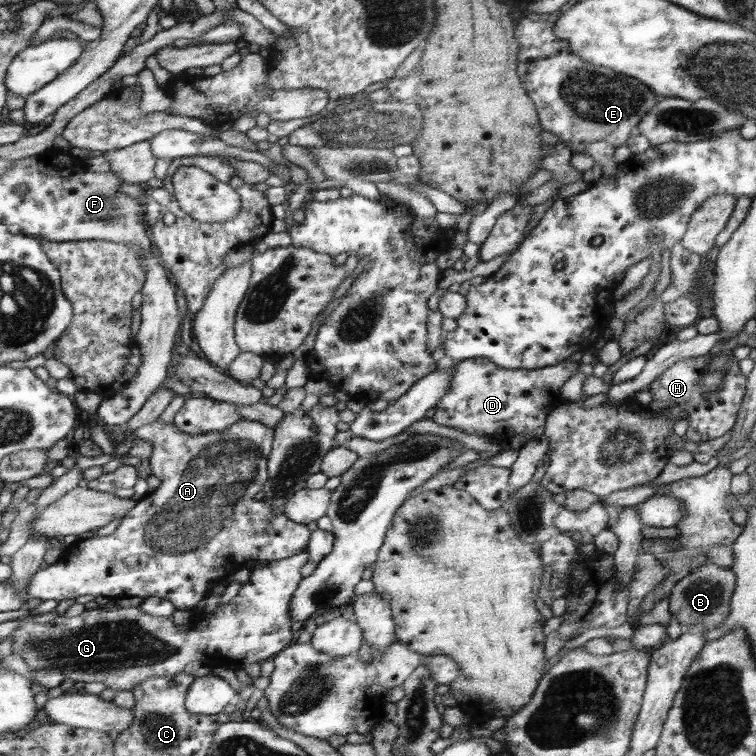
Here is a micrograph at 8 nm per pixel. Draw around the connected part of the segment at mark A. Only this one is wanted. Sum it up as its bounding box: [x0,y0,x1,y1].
[25,419,311,611]

